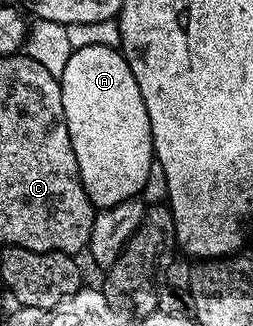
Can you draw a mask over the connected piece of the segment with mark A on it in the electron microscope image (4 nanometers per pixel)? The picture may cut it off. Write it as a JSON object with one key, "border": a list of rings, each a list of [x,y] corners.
{"border":[[[104,45],[73,49],[63,76],[59,78],[59,86],[73,155],[77,155],[79,178],[91,204],[102,211],[112,209],[117,203],[136,200],[145,187],[149,167],[156,161],[155,148],[149,127],[149,111],[145,111],[145,99],[141,99],[141,87],[137,87],[137,79],[133,79],[133,71],[122,52]]]}

